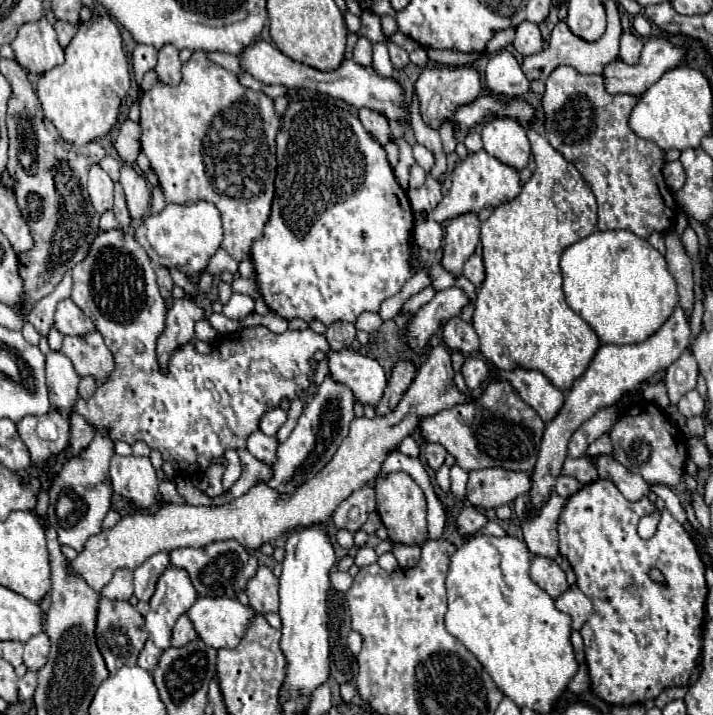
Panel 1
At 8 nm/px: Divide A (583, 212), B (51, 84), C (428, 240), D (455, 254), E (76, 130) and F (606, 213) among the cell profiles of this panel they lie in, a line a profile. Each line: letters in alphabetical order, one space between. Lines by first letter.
A
B E
C
D
F

